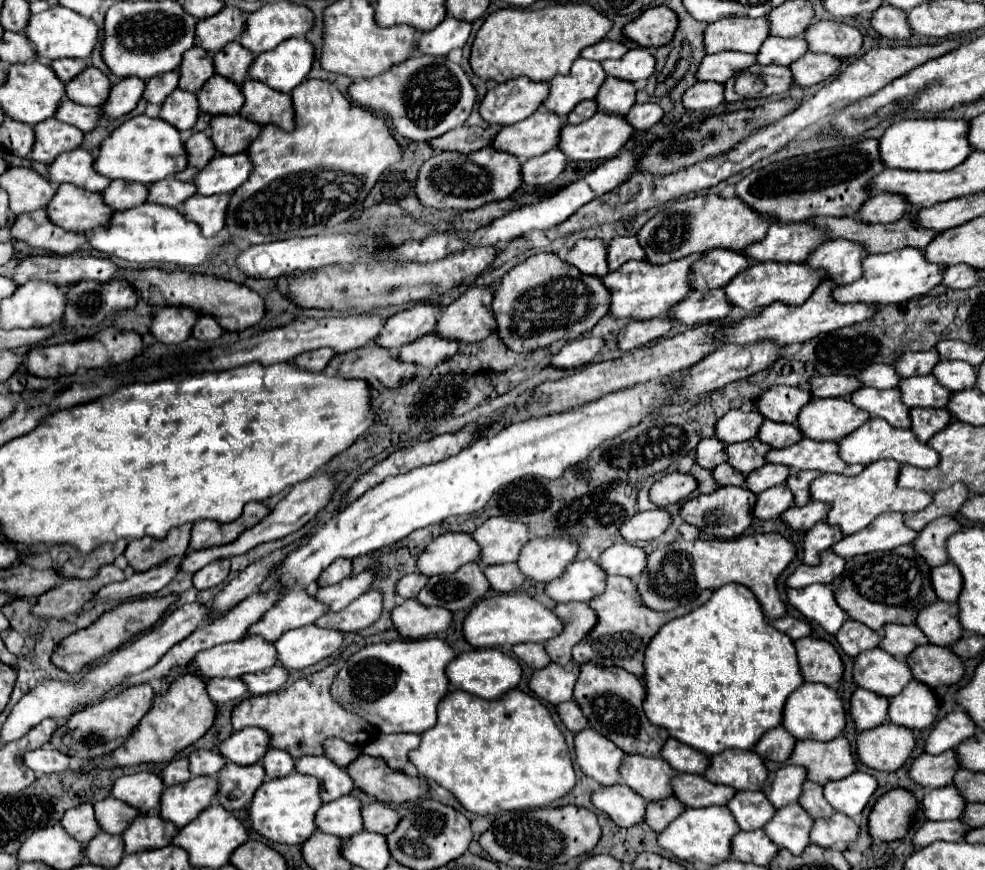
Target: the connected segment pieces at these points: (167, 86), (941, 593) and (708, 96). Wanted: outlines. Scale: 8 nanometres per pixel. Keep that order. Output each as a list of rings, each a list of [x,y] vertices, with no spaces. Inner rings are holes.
[[[166,72],[160,76],[154,76],[152,80],[148,80],[146,90],[144,90],[144,98],[152,104],[162,104],[166,100],[166,96],[178,86],[180,74],[178,72]]]
[[[942,564],[932,570],[932,586],[940,600],[956,602],[960,596],[960,572],[956,572],[954,564]]]
[[[698,82],[696,86],[688,88],[684,98],[684,108],[690,110],[710,110],[724,104],[724,86],[716,82]]]

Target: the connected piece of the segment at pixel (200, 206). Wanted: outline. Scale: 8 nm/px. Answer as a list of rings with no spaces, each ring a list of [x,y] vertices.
[[[232,194],[192,196],[184,202],[184,216],[200,224],[204,236],[214,236],[224,228],[224,216]]]

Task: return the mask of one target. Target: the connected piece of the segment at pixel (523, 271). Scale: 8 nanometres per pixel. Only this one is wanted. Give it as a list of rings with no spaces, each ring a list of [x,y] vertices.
[[[540,252],[502,276],[494,288],[492,310],[504,346],[514,352],[532,352],[592,330],[608,312],[608,290],[598,276],[586,276],[556,254]]]

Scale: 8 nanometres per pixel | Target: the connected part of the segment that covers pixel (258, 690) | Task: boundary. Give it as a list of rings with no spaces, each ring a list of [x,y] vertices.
[[[274,664],[268,670],[254,672],[254,674],[244,674],[242,680],[246,682],[250,694],[272,694],[288,682],[288,676],[290,676],[288,670],[280,668],[280,664]]]

